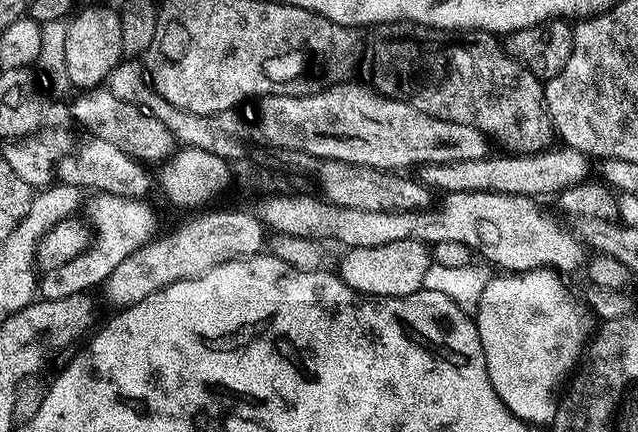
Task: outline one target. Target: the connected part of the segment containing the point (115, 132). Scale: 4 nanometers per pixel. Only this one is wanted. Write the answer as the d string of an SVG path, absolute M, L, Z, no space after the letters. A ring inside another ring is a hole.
M107 87L89 88L87 93L77 94L72 105L72 115L75 121L82 125L91 136L100 138L126 152L132 158L142 162L169 158L175 150L176 140L173 134L145 109L122 101L115 97Z

